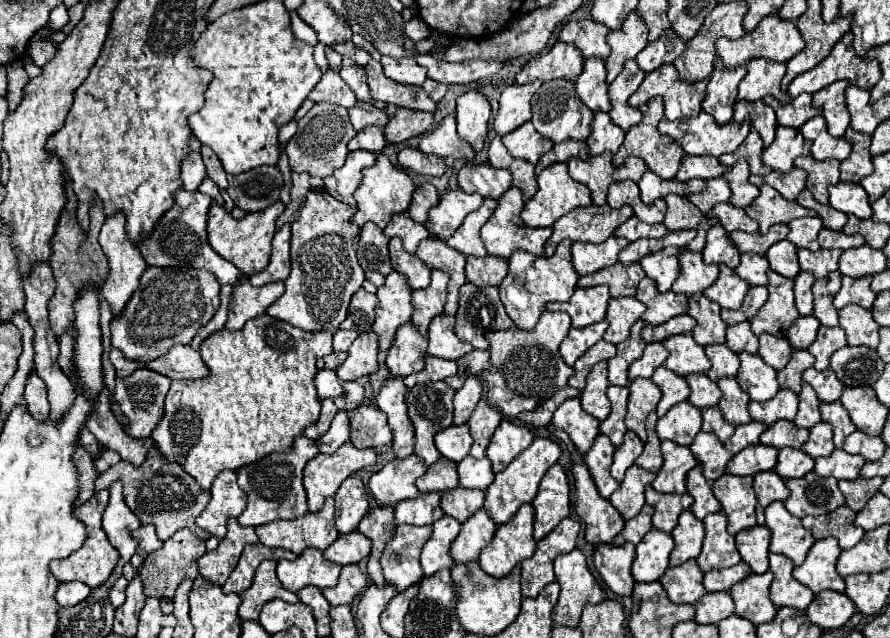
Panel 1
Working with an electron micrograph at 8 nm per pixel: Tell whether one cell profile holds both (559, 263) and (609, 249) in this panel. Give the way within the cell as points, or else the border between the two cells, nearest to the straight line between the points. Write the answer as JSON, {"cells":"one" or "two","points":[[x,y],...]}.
{"cells":"two","points":[[572,242],[571,253],[573,269],[575,269],[575,273],[577,273],[577,275],[580,276]]}

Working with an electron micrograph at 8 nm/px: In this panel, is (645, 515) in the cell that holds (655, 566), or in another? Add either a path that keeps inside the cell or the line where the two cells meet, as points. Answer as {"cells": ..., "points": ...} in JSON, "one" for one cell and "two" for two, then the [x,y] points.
{"cells":"two","points":[[636,546],[639,544],[639,541],[641,541],[641,539],[652,529],[652,527]]}

